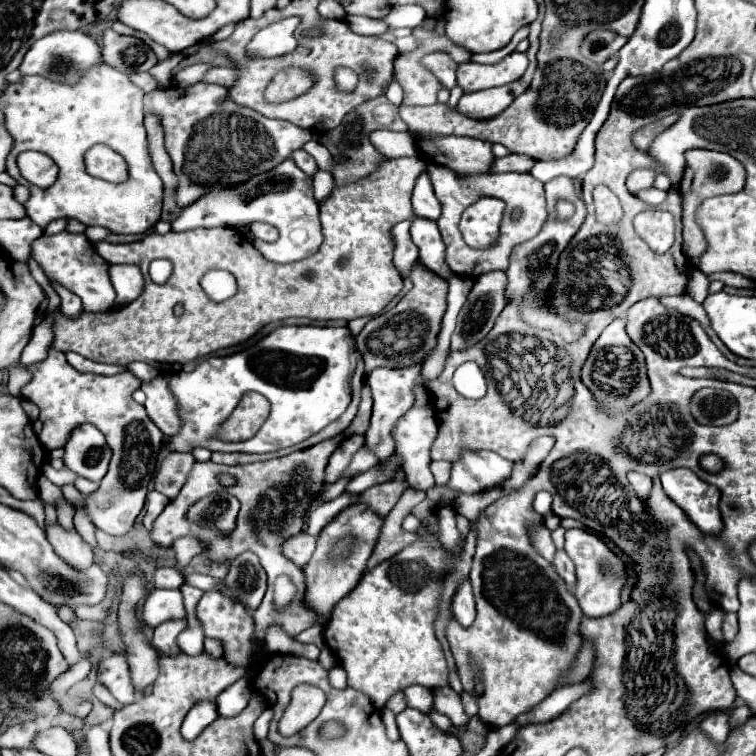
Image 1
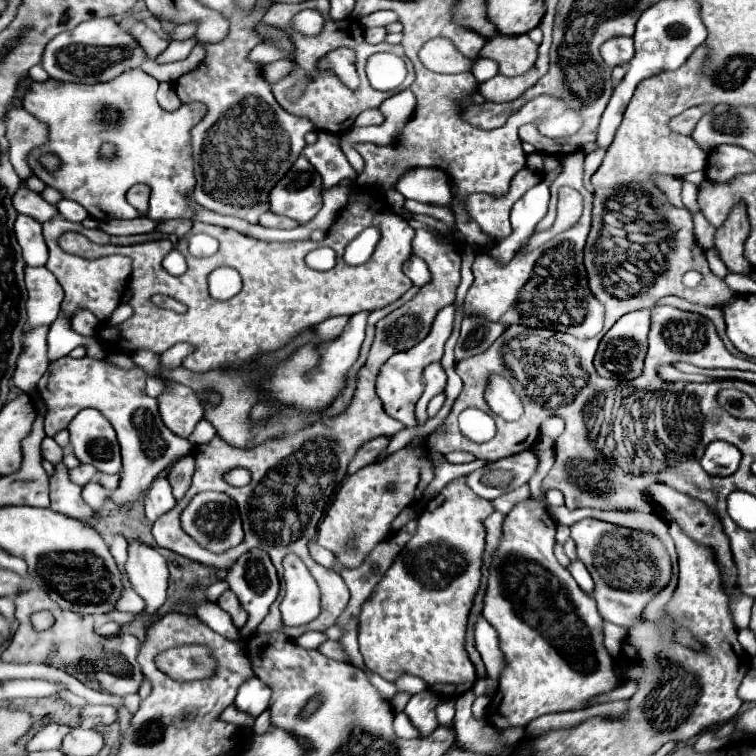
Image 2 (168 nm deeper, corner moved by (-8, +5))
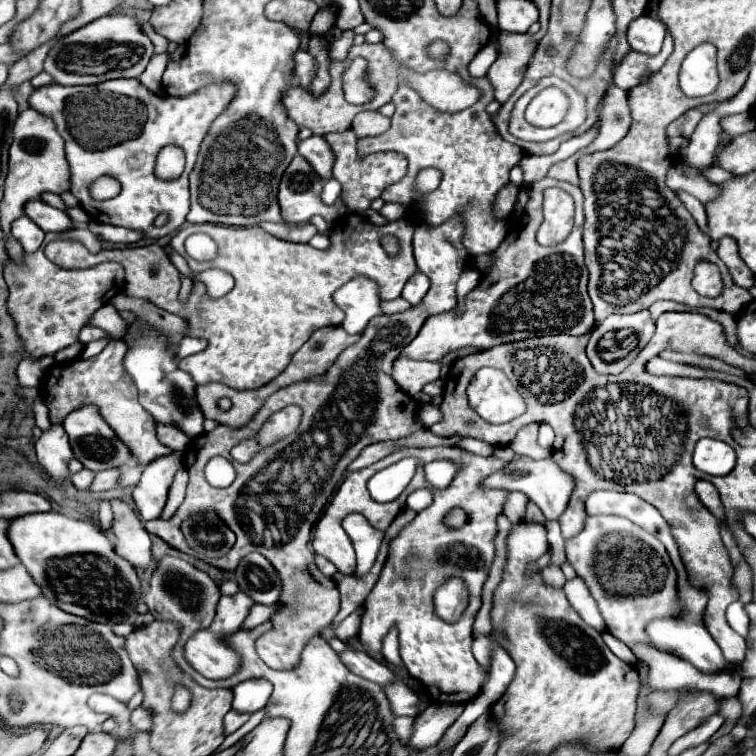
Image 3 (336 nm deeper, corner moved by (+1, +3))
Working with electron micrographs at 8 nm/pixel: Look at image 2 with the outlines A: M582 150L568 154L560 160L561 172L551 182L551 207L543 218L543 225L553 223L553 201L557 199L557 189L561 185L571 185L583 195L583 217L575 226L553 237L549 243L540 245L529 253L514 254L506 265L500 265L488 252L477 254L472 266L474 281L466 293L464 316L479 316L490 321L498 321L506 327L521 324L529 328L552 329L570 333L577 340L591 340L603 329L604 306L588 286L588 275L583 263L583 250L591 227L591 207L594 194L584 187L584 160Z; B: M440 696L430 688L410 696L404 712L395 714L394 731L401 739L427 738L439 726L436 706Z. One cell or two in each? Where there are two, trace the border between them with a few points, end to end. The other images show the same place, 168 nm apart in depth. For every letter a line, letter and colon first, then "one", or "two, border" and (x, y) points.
A: one
B: two, border (404, 711), (412, 724), (420, 737)

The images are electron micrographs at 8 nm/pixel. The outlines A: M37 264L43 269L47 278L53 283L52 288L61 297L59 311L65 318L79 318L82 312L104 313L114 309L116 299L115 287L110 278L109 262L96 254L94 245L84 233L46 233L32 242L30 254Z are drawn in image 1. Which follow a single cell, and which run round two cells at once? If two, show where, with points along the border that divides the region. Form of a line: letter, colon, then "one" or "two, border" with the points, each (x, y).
A: two, border (53, 284), (59, 283), (74, 293), (81, 300), (84, 309)

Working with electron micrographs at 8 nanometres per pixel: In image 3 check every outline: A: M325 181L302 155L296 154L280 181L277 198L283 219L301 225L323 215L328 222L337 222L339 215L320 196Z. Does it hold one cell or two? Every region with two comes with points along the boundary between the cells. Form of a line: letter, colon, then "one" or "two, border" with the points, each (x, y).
A: one

